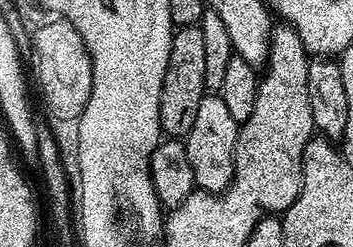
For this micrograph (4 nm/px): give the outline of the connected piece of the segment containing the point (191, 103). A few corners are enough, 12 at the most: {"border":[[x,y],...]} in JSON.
{"border":[[200,24],[180,26],[159,95],[166,138],[183,139],[207,96]]}

